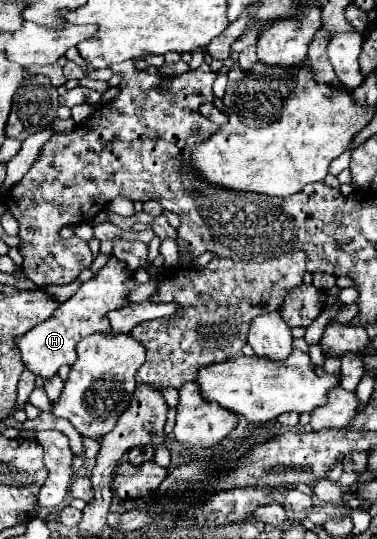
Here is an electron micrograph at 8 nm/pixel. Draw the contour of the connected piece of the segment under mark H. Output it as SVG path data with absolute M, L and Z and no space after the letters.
M111 255L107 265L95 271L95 277L83 283L69 301L59 305L47 321L39 323L37 327L33 327L31 331L27 331L23 337L17 339L17 347L21 351L25 367L35 375L47 379L55 375L61 365L73 365L77 357L75 345L83 337L91 333L111 333L107 313L111 309L119 309L127 305L127 297L131 291L125 287L125 283L131 279L133 279L133 271L125 263L121 263L115 255Z

